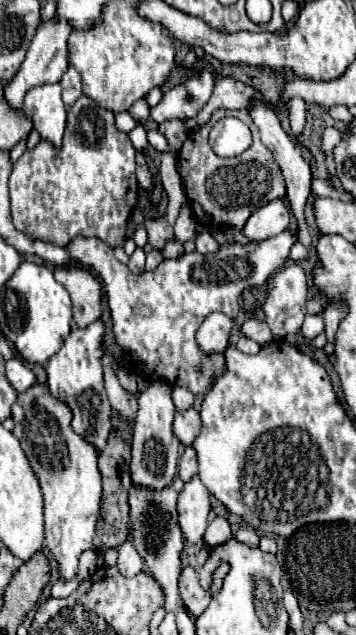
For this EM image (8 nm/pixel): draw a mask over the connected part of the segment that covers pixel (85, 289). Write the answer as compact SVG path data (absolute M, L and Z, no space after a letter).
M66 264L54 268L56 280L72 296L74 324L88 326L102 314L102 286L98 278L80 264Z

